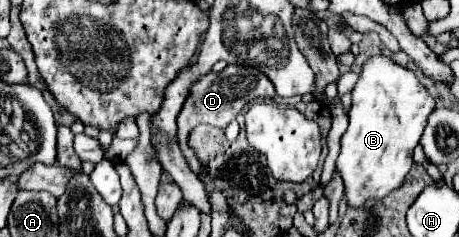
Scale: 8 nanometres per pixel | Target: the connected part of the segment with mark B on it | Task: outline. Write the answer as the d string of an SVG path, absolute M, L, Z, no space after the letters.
M386 55L368 57L352 89L350 123L342 135L342 149L336 161L346 185L346 199L352 207L362 205L366 197L384 197L404 181L412 167L412 151L432 111L434 99L410 69L394 63Z

